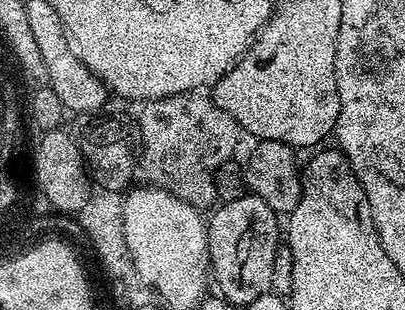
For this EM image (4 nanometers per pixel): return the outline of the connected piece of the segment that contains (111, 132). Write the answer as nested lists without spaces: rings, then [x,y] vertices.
[[[99,111],[97,113],[80,113],[73,118],[74,129],[72,128],[72,136],[78,145],[82,158],[86,161],[86,168],[92,178],[93,184],[99,190],[107,189],[110,192],[121,194],[123,191],[131,188],[134,173],[136,177],[136,154],[140,149],[140,141],[136,136],[136,125],[133,120],[125,121],[122,117],[113,117],[107,111]]]

